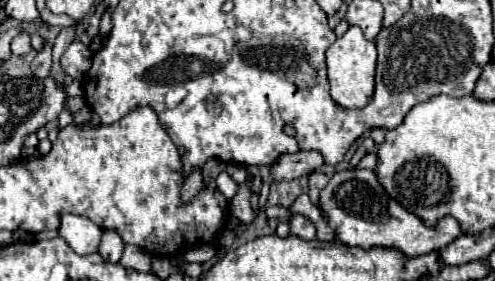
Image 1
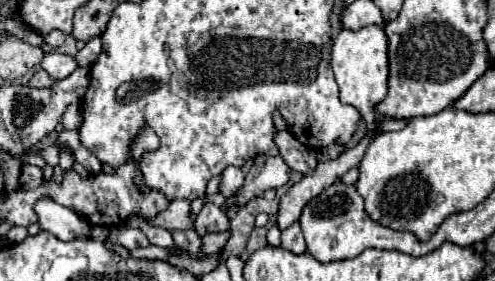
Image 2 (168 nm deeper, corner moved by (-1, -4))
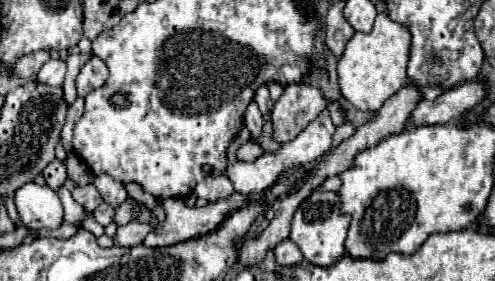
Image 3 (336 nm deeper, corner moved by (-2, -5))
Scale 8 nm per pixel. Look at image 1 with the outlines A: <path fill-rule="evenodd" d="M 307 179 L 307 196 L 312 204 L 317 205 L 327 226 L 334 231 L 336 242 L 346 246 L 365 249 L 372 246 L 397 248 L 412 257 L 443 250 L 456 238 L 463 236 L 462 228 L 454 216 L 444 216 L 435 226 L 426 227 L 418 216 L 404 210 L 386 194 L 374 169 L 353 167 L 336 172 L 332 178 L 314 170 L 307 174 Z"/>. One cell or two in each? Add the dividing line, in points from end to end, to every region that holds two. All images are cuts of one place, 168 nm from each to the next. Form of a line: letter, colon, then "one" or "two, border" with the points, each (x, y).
A: two, border (329, 178), (327, 184), (319, 192), (317, 205)

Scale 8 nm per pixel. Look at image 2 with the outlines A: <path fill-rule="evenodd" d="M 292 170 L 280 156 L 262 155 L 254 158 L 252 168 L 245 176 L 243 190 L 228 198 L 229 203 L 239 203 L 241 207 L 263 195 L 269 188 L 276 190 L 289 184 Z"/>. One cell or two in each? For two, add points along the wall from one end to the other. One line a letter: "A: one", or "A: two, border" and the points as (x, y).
A: one

